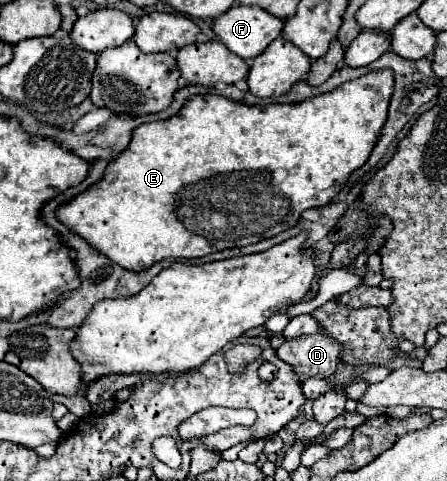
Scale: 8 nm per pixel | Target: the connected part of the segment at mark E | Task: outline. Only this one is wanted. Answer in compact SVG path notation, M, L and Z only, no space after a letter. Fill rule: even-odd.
M382 69L378 73L362 75L360 79L348 81L348 83L336 87L334 91L310 97L310 99L300 101L300 103L248 107L240 101L232 101L232 99L220 97L220 95L210 95L210 93L208 95L194 95L170 119L160 119L154 123L138 125L132 133L130 145L122 151L122 155L118 155L116 159L112 159L108 163L104 177L98 183L94 183L94 187L88 187L84 193L76 195L68 203L62 203L56 209L56 217L72 233L82 235L98 253L106 255L110 261L118 263L120 267L124 267L128 271L148 269L150 265L154 265L162 259L196 259L196 257L204 257L208 253L224 251L230 247L244 247L244 245L252 245L252 243L258 243L262 239L274 237L280 231L294 227L298 223L302 211L330 203L340 193L340 189L346 185L350 173L368 161L370 151L374 147L374 141L378 141L380 129L388 117L388 101L390 101L392 91L394 91L394 75L388 69Z

